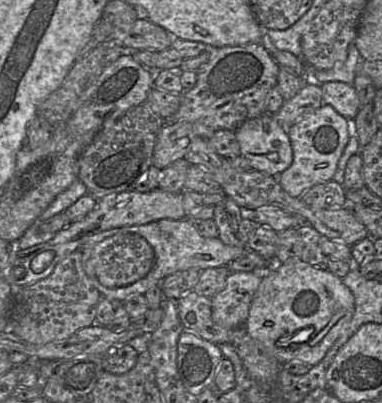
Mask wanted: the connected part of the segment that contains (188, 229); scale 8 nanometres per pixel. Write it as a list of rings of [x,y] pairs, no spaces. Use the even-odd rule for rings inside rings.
[[[186,218],[183,220],[160,219],[147,224],[124,226],[102,231],[96,233],[94,237],[88,237],[81,245],[80,250],[82,252],[83,269],[87,276],[91,279],[93,285],[97,288],[102,297],[116,304],[122,304],[131,295],[144,295],[149,288],[157,285],[159,281],[164,280],[167,276],[178,271],[192,268],[204,270],[207,268],[226,266],[229,262],[249,252],[256,253],[248,248],[226,245],[219,238],[204,237],[199,233],[197,225],[186,220]],[[119,233],[136,233],[145,238],[155,252],[155,262],[150,272],[137,282],[123,287],[108,288],[100,283],[96,275],[93,249],[97,243]]]

